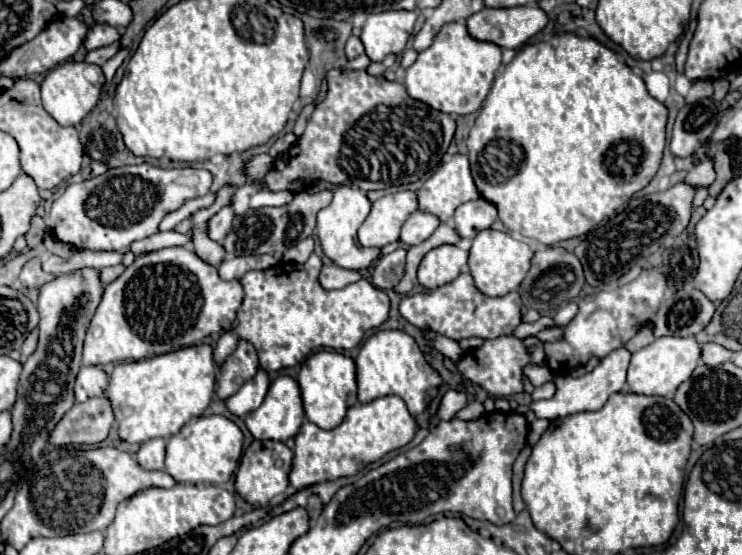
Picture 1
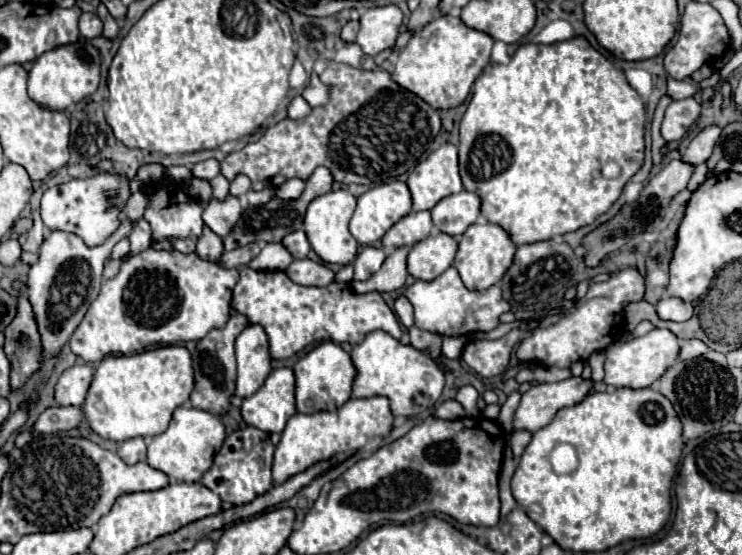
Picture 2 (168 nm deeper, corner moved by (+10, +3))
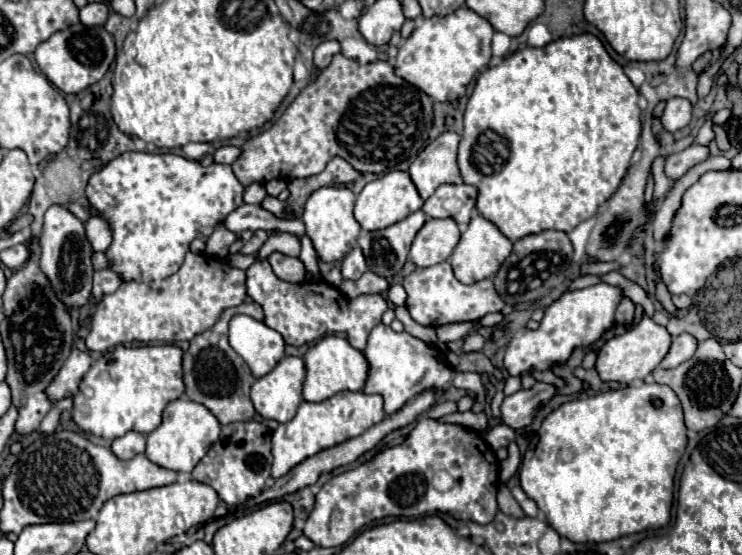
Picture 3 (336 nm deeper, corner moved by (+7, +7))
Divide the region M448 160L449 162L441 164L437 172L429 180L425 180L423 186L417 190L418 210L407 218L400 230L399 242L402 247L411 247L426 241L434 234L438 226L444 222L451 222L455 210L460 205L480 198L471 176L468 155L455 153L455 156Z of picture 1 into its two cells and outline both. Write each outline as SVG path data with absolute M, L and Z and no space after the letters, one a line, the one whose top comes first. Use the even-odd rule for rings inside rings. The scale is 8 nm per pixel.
M455 153L448 160L416 192L418 209L433 214L441 223L451 222L460 205L480 198L471 176L468 155Z
M418 209L403 223L399 242L402 247L421 244L432 236L441 224L439 218L433 214Z

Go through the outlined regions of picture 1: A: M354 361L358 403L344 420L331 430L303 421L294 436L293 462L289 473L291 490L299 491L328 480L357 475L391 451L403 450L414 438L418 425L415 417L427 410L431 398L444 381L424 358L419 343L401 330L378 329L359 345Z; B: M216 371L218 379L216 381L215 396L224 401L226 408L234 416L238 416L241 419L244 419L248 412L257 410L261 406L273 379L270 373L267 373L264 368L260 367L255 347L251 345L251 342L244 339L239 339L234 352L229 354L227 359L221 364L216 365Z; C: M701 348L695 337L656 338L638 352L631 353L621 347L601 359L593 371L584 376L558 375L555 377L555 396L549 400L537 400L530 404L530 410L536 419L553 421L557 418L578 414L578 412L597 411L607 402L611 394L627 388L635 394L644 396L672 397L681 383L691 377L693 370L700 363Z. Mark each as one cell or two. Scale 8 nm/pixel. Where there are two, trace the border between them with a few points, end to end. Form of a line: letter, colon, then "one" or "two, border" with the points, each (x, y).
A: two, border (358, 403), (370, 401), (376, 397), (395, 394), (404, 402), (408, 411), (414, 417)
B: two, border (260, 367), (242, 385), (224, 401)
C: two, border (632, 353), (626, 368), (625, 384), (627, 387)

